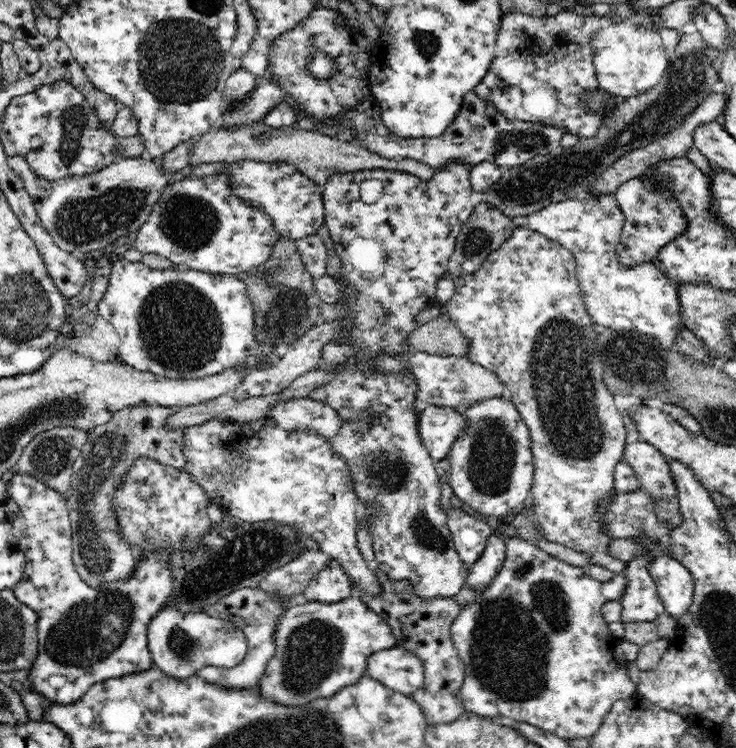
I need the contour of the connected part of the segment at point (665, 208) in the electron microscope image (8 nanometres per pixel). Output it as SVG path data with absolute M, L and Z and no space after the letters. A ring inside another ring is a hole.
M646 173L642 176L642 179L636 178L622 183L614 194L620 211L624 212L626 218L620 243L616 248L617 259L628 267L652 262L664 247L674 242L687 229L688 225L684 210L672 195L672 191L668 191L664 183L648 180Z

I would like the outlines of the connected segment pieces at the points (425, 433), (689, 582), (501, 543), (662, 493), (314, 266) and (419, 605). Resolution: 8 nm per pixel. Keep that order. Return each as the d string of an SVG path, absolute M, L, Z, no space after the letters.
M426 405L420 411L419 437L435 461L447 459L466 421L460 410L448 406Z
M661 555L648 564L665 612L676 621L682 618L693 601L694 579L683 563L670 555Z
M494 533L488 537L481 557L467 572L464 586L472 590L482 590L484 586L487 587L502 568L506 552L507 542L501 534Z
M636 437L635 439L630 438L624 447L624 462L632 466L640 481L641 488L648 493L648 496L652 497L658 519L664 521L664 524L670 525L672 529L680 526L683 515L679 511L678 490L676 490L674 478L671 477L668 460L655 446Z
M318 233L305 236L295 242L305 269L315 280L325 278L329 260L329 250Z
M380 567L374 571L383 593L380 593L379 597L368 596L368 593L363 592L358 584L352 581L353 594L366 602L368 607L390 625L398 645L418 655L422 662L425 675L423 686L410 697L422 709L429 726L457 720L465 712L462 701L458 699L458 692L464 684L465 667L451 639L451 624L461 611L460 605L453 597L420 600L412 589L412 583L393 581L390 577L384 576Z

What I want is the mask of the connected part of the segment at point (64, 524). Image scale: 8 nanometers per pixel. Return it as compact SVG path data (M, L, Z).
M16 473L10 478L7 491L19 508L10 523L26 557L24 574L14 586L13 593L37 614L38 652L28 676L34 692L44 695L52 704L68 705L78 702L97 682L120 679L154 668L147 632L151 620L172 594L170 554L147 554L142 562L136 563L135 572L126 581L102 583L100 588L90 591L73 563L70 520L63 496L44 481L24 473Z

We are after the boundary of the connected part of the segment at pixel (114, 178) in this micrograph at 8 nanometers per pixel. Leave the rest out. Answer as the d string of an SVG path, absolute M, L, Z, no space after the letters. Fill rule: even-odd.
M145 155L115 160L94 174L69 175L55 182L47 182L36 174L21 156L9 157L7 161L32 198L41 226L62 251L75 255L102 249L107 251L111 243L138 231L173 175L160 167L160 161L152 161Z

